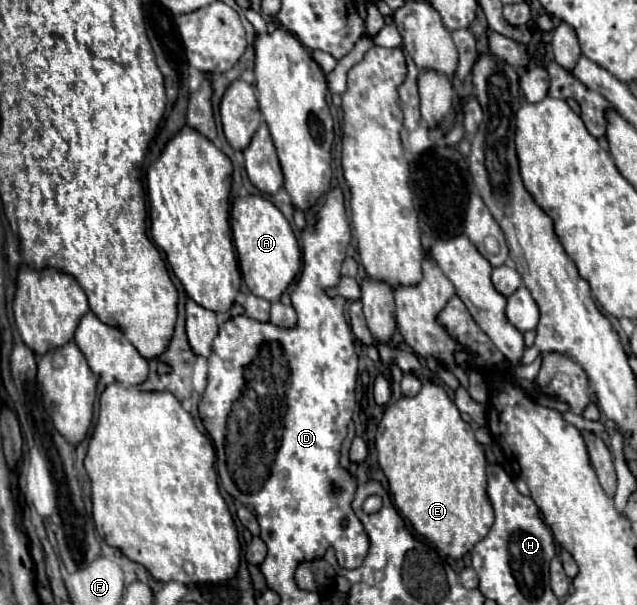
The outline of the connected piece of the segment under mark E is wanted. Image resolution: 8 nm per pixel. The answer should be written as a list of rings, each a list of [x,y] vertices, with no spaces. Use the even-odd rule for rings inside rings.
[[[427,383],[415,397],[401,397],[387,405],[383,419],[377,427],[377,453],[379,465],[389,481],[393,501],[399,513],[413,525],[413,529],[437,545],[445,555],[461,559],[477,541],[481,541],[493,525],[493,507],[487,499],[485,451],[477,443],[473,429],[463,421],[459,409],[441,385]]]

